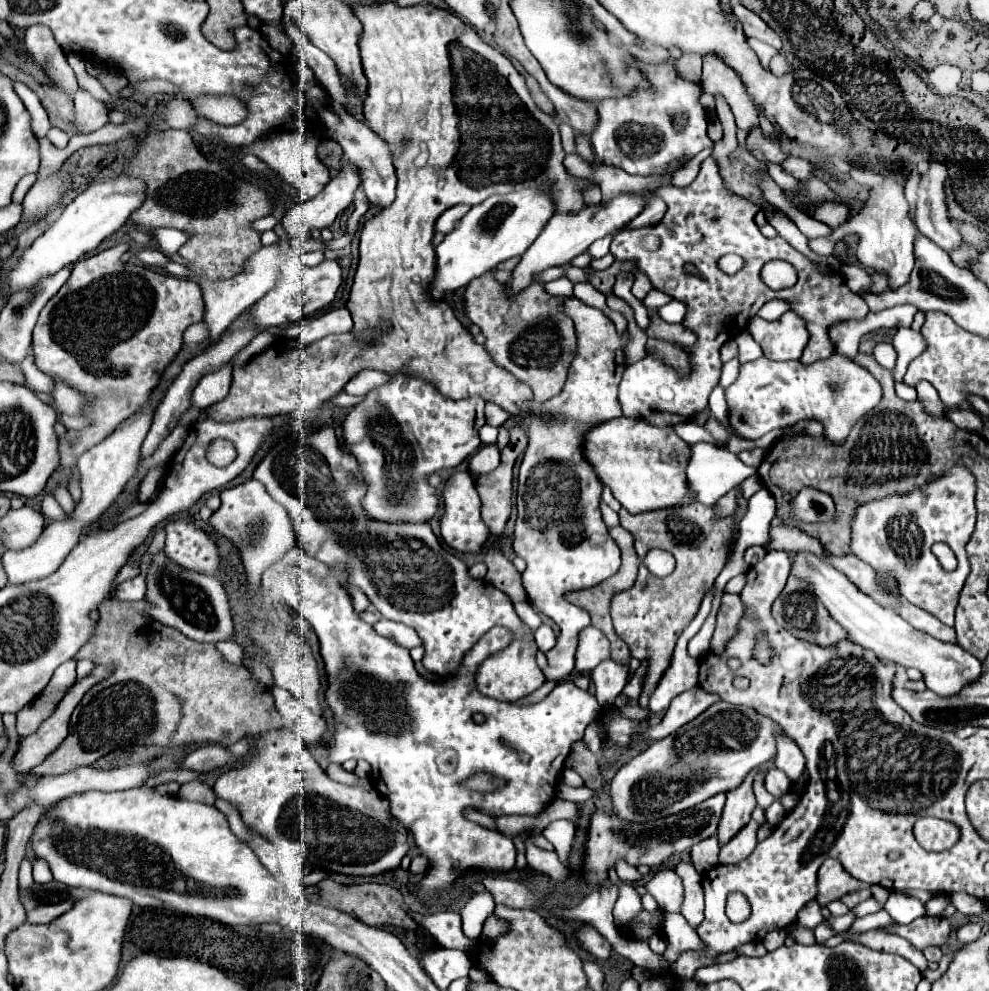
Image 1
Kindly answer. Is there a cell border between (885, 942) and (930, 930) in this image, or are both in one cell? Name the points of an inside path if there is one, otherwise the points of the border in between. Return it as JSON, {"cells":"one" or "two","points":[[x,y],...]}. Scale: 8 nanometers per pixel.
{"cells":"two","points":[[889,934],[896,934],[897,936],[901,936],[901,938],[905,938],[905,940],[908,940],[915,948],[917,948],[917,950],[923,951]]}

